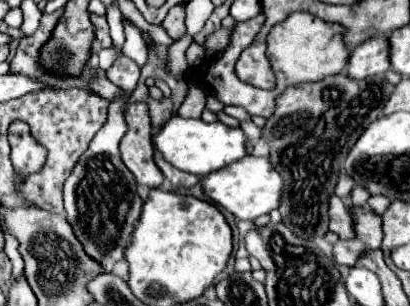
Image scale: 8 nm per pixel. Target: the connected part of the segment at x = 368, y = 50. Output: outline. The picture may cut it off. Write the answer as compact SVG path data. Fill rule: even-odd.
M371 38L351 50L345 74L355 80L365 80L389 70L389 44L387 38Z

